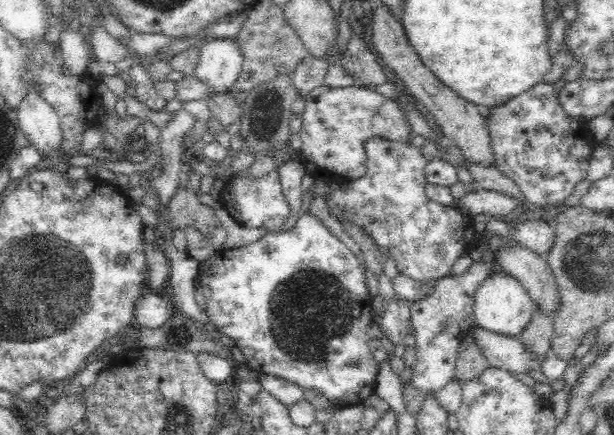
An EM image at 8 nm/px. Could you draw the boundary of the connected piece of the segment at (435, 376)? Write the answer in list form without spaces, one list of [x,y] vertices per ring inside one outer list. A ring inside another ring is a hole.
[[[473,261],[466,272],[448,274],[438,279],[433,290],[422,301],[414,301],[411,306],[411,326],[417,356],[411,383],[424,394],[439,391],[446,382],[454,379],[461,340],[477,326],[473,311],[474,295],[491,272],[490,264],[486,261]]]

